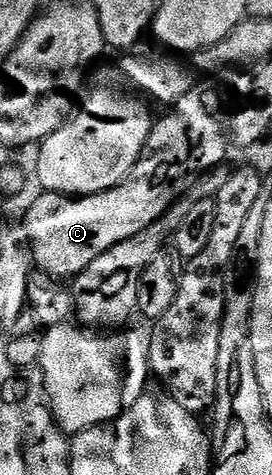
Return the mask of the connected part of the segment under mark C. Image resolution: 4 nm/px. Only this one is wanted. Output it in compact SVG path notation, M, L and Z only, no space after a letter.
M226 69L221 72L222 84L195 82L180 101L169 108L162 120L155 122L150 129L150 136L144 145L141 157L128 173L126 180L107 191L95 195L71 197L53 193L39 194L39 199L26 211L25 242L30 248L32 263L41 274L59 281L70 281L78 276L96 257L108 253L116 245L136 237L140 229L148 229L152 221L166 214L166 210L204 175L210 174L215 167L221 167L226 160L226 139L228 143L228 123L222 120L222 95L229 91L250 91L252 79L248 74L241 75L241 70Z

